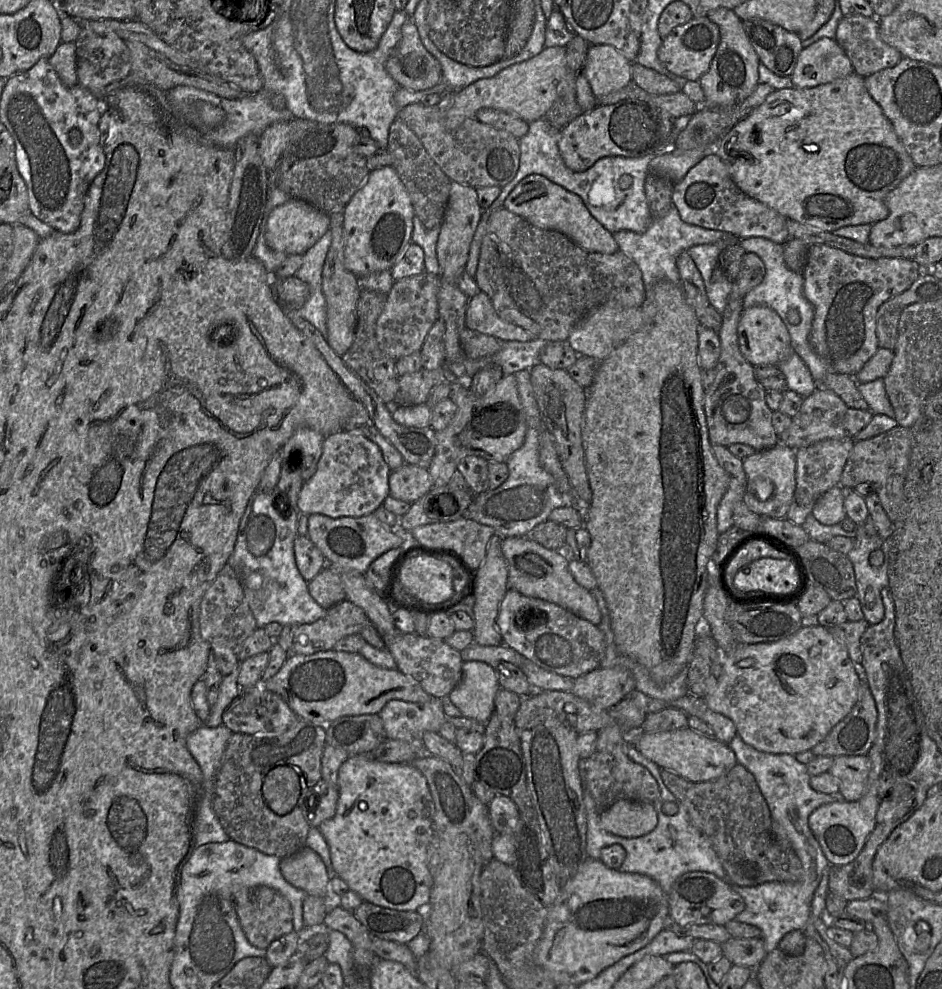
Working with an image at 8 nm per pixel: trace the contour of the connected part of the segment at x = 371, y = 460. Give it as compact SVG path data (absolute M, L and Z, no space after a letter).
M337 431L325 436L322 455L314 475L304 482L298 498L300 514L322 514L331 518L362 517L375 512L389 496L389 475L392 472L377 444L356 432Z

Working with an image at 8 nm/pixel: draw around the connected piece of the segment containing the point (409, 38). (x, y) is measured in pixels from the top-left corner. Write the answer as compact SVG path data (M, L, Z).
M411 19L402 26L401 39L389 55L385 69L399 87L413 91L432 88L442 79L440 63L424 47Z

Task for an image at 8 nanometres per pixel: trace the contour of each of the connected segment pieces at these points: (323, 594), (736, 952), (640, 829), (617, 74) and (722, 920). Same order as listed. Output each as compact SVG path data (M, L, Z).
M327 566L308 583L308 591L325 610L346 599L340 576Z
M730 938L723 943L721 947L723 956L726 957L732 965L745 967L751 970L757 969L767 954L762 938Z
M618 800L599 813L599 828L614 836L638 838L652 832L657 826L653 803Z
M591 45L581 72L596 98L627 86L631 81L632 62L611 45Z
M690 872L679 877L668 895L669 915L680 926L725 926L745 909L741 896L715 875L706 872Z

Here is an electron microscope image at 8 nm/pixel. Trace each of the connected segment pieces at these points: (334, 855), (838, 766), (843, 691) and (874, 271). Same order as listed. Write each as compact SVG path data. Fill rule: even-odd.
M350 755L339 768L337 789L338 803L335 815L322 822L318 827L329 846L331 863L335 875L342 878L348 884L349 889L357 893L363 901L398 911L424 912L429 903L432 888L432 877L427 865L427 850L433 836L435 812L433 798L425 776L410 763L379 762L372 759L369 755Z
M858 755L836 757L829 772L838 780L843 800L856 802L866 791L870 770L868 755Z
M808 622L785 639L736 645L731 652L724 653L717 688L704 699L711 710L734 722L747 745L765 753L795 756L813 749L851 712L860 697L863 680L863 667L854 664L846 646L828 628Z
M826 245L809 246L807 262L801 274L803 293L814 309L810 344L832 371L854 377L879 349L876 335L879 308L907 290L925 270L913 259L864 258Z

